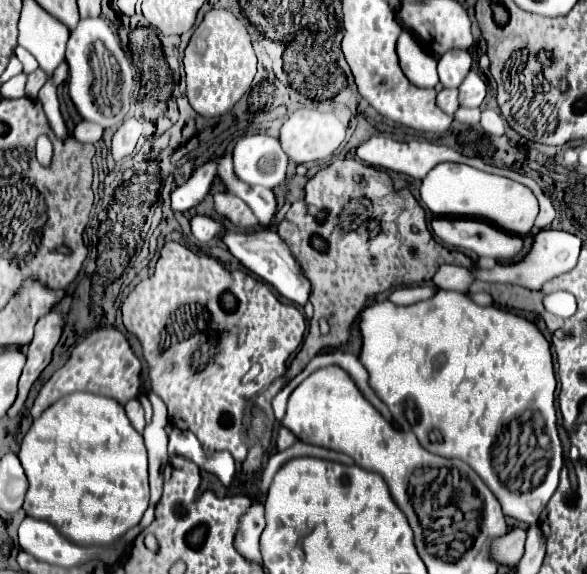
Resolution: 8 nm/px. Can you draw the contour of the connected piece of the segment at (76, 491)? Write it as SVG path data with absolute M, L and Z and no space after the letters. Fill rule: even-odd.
M68 394L54 402L21 441L18 458L24 464L30 488L24 512L32 518L50 522L66 540L80 546L110 546L134 528L149 506L148 464L142 432L136 432L126 416L126 404L98 394Z

